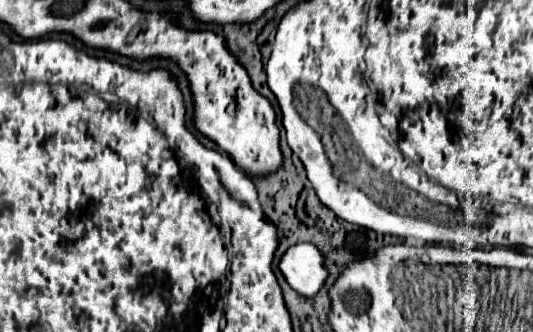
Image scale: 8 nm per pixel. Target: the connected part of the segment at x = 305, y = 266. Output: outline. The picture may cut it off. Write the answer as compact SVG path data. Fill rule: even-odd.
M312 243L292 245L280 259L278 269L286 283L304 297L312 297L324 285L328 271L324 267L324 255Z

